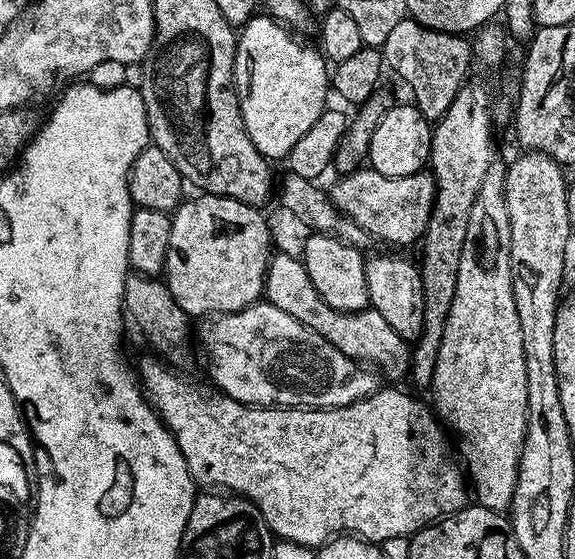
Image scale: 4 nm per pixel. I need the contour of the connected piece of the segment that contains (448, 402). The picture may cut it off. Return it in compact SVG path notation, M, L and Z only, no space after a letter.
M492 162L473 209L469 212L469 228L465 232L465 244L461 248L461 260L457 268L457 292L453 304L449 304L449 316L441 336L441 348L437 352L437 368L433 368L430 397L435 397L433 409L448 427L455 429L459 437L459 450L467 461L465 474L469 479L473 498L478 505L506 511L510 507L519 479L519 461L527 436L527 397L529 384L525 380L525 340L521 336L521 320L514 303L513 276L510 272L510 222L506 206L506 174L508 163Z

